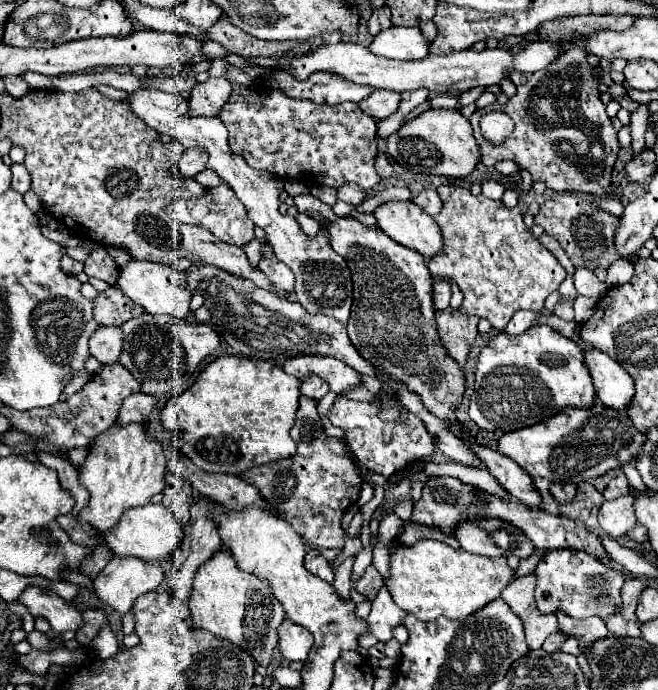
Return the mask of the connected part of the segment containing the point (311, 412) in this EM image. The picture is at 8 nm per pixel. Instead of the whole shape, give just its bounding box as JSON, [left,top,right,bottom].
[241,396,363,548]

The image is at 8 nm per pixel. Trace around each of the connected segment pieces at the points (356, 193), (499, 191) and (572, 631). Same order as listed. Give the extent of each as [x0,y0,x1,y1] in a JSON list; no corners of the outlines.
[[339,184,367,206],[483,180,505,200],[555,612,607,656]]

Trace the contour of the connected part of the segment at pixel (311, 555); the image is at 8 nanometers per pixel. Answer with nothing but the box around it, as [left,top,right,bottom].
[305,550,333,584]

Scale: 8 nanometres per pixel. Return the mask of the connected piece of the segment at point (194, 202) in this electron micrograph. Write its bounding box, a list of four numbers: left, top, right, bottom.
[169,184,255,246]

